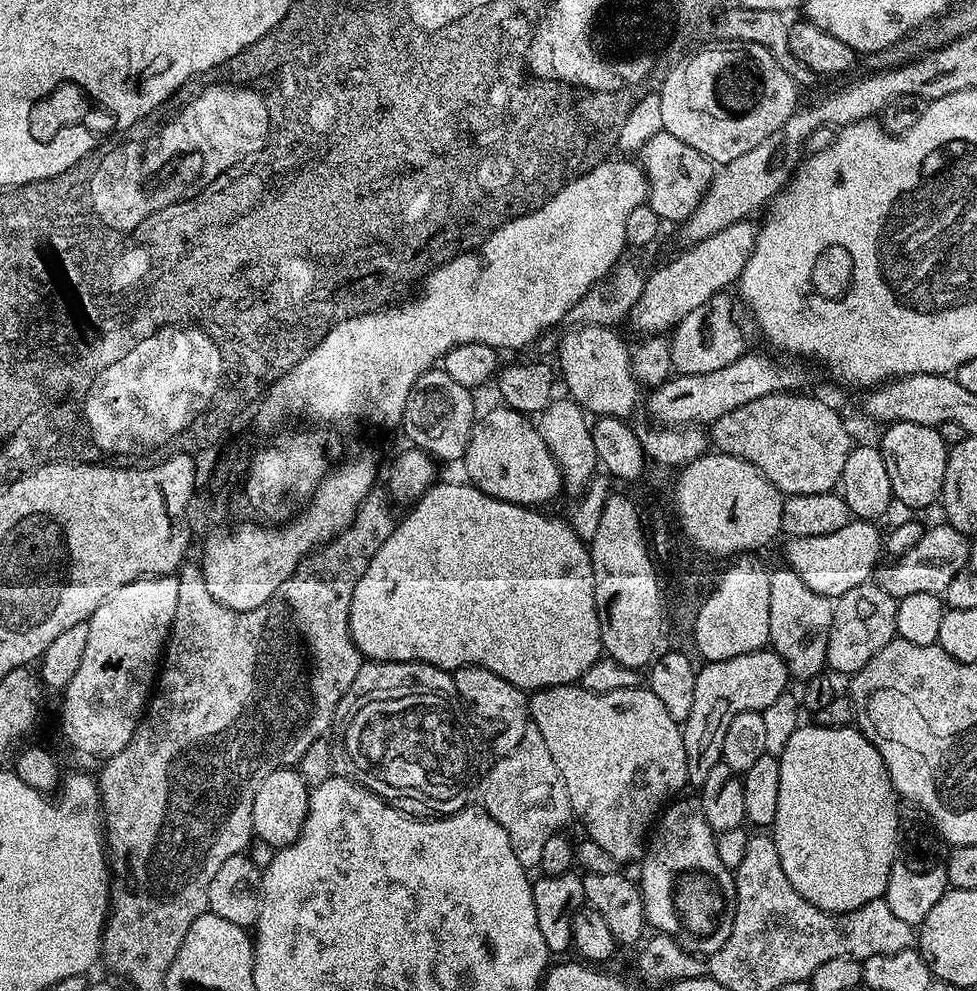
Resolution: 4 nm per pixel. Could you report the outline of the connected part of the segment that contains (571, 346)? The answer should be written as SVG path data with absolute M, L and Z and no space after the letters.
M582 324L579 326L572 326L567 329L569 332L565 334L561 340L558 340L558 352L560 348L560 368L558 364L558 372L562 377L562 384L568 387L567 395L571 399L575 400L581 408L584 409L585 413L595 414L597 417L601 416L616 416L621 418L628 418L632 411L636 408L636 399L639 398L640 392L642 396L641 385L636 383L636 380L632 376L632 367L630 366L630 348L629 345L624 345L624 340L619 336L619 331L613 330L612 328L603 328L602 326L594 326L593 324Z

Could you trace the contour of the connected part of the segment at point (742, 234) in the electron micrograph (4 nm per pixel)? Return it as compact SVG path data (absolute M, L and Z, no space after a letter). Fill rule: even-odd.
M751 219L734 222L734 226L726 226L726 230L718 234L710 234L710 238L689 243L685 252L678 253L673 260L666 261L661 268L654 269L652 273L649 271L642 294L632 307L630 325L632 324L633 330L640 332L639 334L671 333L676 324L682 322L682 318L686 318L686 314L698 310L698 306L710 302L710 298L714 298L719 292L731 289L731 284L733 287L739 281L740 274L752 253L752 247L756 245L758 228L755 223L753 225L752 223Z

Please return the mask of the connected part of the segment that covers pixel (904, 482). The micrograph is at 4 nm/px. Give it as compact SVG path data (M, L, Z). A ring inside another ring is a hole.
M898 422L887 425L883 431L884 437L878 441L878 447L882 462L886 462L886 474L890 474L895 503L905 504L908 508L928 508L937 503L946 478L949 449L940 437L940 429L918 426L918 422Z

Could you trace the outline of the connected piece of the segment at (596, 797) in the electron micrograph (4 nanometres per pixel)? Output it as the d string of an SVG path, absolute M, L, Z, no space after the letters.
M579 683L541 688L531 693L528 714L550 749L558 774L562 774L570 806L575 819L584 823L587 839L605 848L617 865L635 865L643 861L650 829L662 806L679 797L683 793L680 791L688 784L686 746L681 725L670 718L660 699L647 686L609 692L591 692Z

